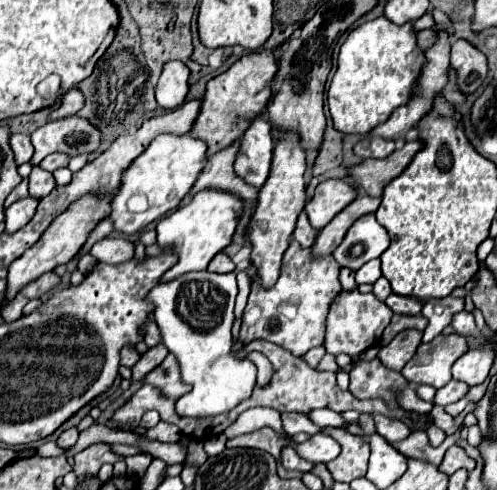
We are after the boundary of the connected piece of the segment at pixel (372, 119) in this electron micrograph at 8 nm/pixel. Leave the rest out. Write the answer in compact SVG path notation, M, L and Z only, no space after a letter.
M379 17L353 29L341 45L339 67L327 91L333 127L345 135L365 135L379 123L385 123L397 107L409 101L423 63L425 57L415 43L411 23L399 27L385 17Z

